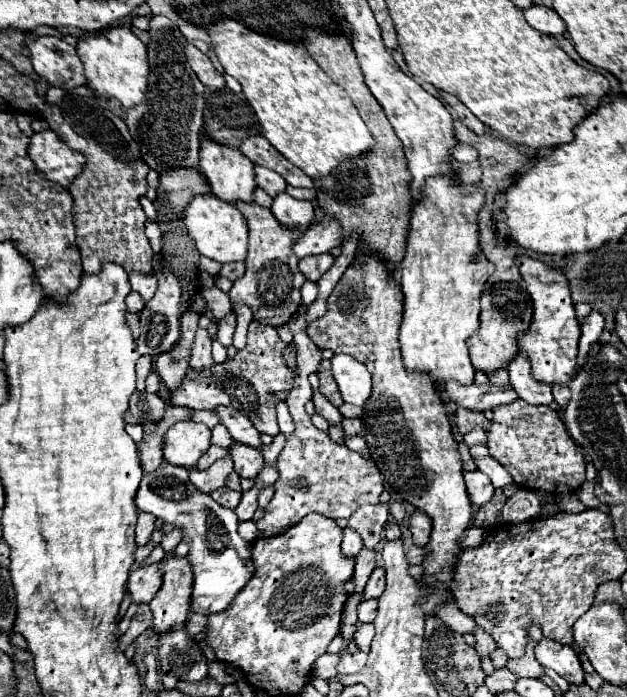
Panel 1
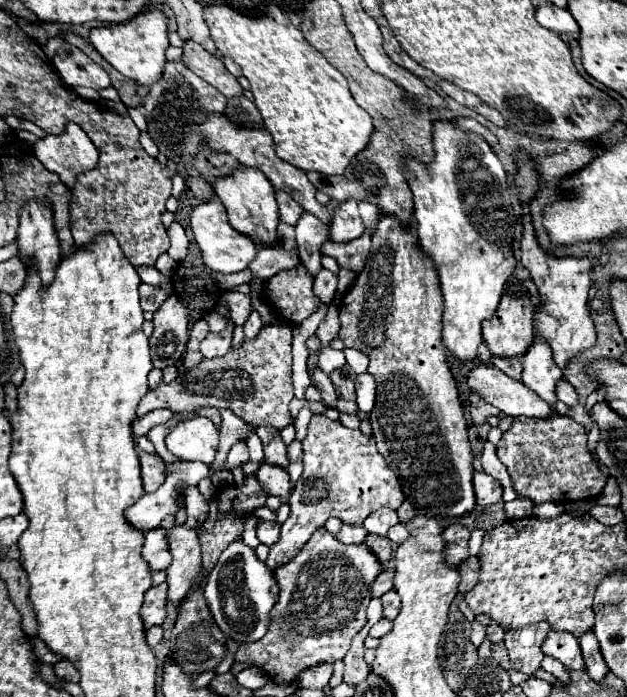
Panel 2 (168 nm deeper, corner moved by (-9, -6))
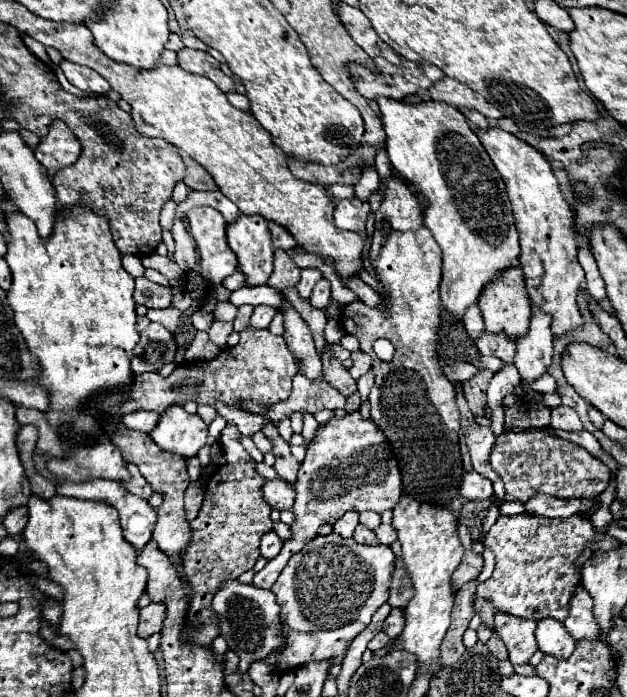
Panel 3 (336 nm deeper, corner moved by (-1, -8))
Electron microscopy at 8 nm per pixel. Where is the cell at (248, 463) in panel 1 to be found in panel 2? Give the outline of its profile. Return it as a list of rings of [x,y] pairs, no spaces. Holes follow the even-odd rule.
[[[263,463],[257,471],[255,471],[257,481],[261,483],[261,489],[267,495],[277,495],[277,497],[287,497],[291,491],[291,483],[289,483],[289,475],[283,467],[277,465],[269,465]]]

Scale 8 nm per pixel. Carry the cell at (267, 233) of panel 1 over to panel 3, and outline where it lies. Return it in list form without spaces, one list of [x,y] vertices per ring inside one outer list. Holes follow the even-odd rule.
[[[295,287],[283,289],[281,293],[285,295],[285,299],[289,299],[289,301],[293,303],[293,307],[297,307],[299,315],[309,323],[311,333],[313,333],[313,339],[315,339],[315,345],[317,345],[317,351],[323,353],[323,349],[325,349],[325,337],[323,337],[323,331],[325,331],[325,323],[327,323],[325,311],[323,311],[323,309],[315,309],[309,301],[301,299]]]

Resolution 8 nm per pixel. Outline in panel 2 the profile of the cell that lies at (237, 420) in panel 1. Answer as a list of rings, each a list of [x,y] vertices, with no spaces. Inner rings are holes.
[[[255,427],[255,433],[263,441],[263,451],[265,451],[265,461],[271,465],[287,467],[287,447],[279,437],[277,429],[269,427]]]

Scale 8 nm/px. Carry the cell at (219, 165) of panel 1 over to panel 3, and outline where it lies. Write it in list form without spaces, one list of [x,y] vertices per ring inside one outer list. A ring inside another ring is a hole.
[[[239,215],[237,223],[227,227],[227,237],[237,255],[237,267],[245,275],[245,285],[265,285],[273,273],[273,243],[269,243],[267,221],[259,215]]]

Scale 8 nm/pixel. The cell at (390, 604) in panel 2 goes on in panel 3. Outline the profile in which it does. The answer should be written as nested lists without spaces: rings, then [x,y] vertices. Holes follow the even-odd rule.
[[[393,609],[391,615],[389,615],[389,619],[385,619],[385,627],[383,627],[383,631],[385,631],[391,639],[395,639],[395,637],[401,635],[403,627],[405,627],[403,611],[401,611],[401,609]]]

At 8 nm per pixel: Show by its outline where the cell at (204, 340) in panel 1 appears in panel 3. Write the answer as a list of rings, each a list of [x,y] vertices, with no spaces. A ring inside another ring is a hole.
[[[215,321],[209,329],[209,337],[213,343],[217,343],[221,349],[227,345],[227,337],[233,331],[233,323],[225,323],[225,321]]]

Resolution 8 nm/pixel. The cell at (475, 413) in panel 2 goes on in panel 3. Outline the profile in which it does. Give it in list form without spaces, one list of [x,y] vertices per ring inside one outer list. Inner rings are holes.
[[[479,369],[479,373],[463,383],[463,391],[469,403],[469,409],[473,415],[485,415],[485,407],[487,407],[487,397],[485,397],[485,389],[489,385],[493,377],[493,371],[489,369]]]

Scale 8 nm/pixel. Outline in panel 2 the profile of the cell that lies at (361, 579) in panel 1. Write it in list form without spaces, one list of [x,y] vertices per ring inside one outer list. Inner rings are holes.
[[[367,535],[365,545],[371,549],[371,553],[377,557],[377,561],[381,563],[381,567],[385,569],[385,565],[389,563],[389,557],[391,557],[391,541],[387,537]]]

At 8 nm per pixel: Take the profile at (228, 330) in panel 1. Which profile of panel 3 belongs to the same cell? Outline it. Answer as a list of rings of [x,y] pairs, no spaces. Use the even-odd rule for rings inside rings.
[[[259,305],[255,307],[253,315],[251,315],[251,327],[257,327],[257,329],[265,329],[269,327],[269,323],[273,321],[273,317],[279,313],[277,307],[269,307],[269,305]]]

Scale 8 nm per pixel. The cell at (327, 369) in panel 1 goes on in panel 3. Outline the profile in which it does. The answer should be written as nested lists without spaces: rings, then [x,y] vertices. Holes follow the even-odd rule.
[[[323,353],[323,377],[327,383],[331,383],[341,395],[349,397],[357,391],[357,383],[351,377],[351,373],[343,367],[343,363],[339,359],[335,359],[331,353]]]

